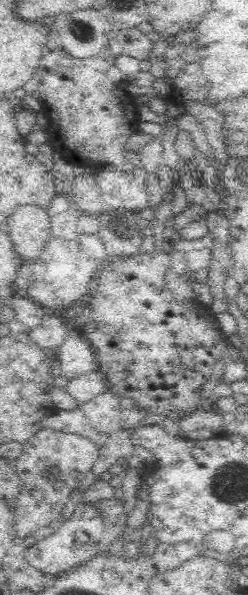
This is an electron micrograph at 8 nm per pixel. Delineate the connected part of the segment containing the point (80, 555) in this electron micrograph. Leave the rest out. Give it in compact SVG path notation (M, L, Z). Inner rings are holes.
M112 498L97 505L77 505L74 514L68 521L61 523L57 533L53 534L47 541L35 543L29 548L23 548L19 553L25 557L27 562L43 574L52 574L56 577L65 575L69 569L76 565L85 563L90 557L109 551L113 546L117 535L127 525L127 514L125 514L125 501Z

